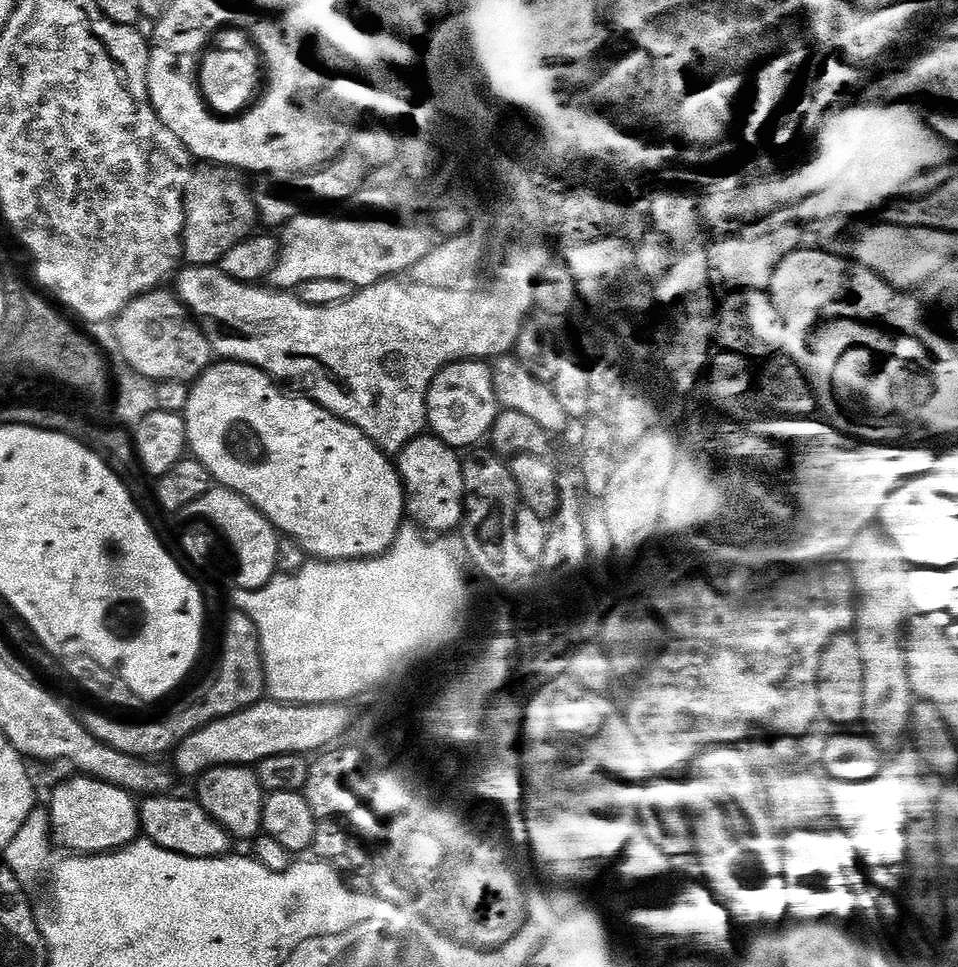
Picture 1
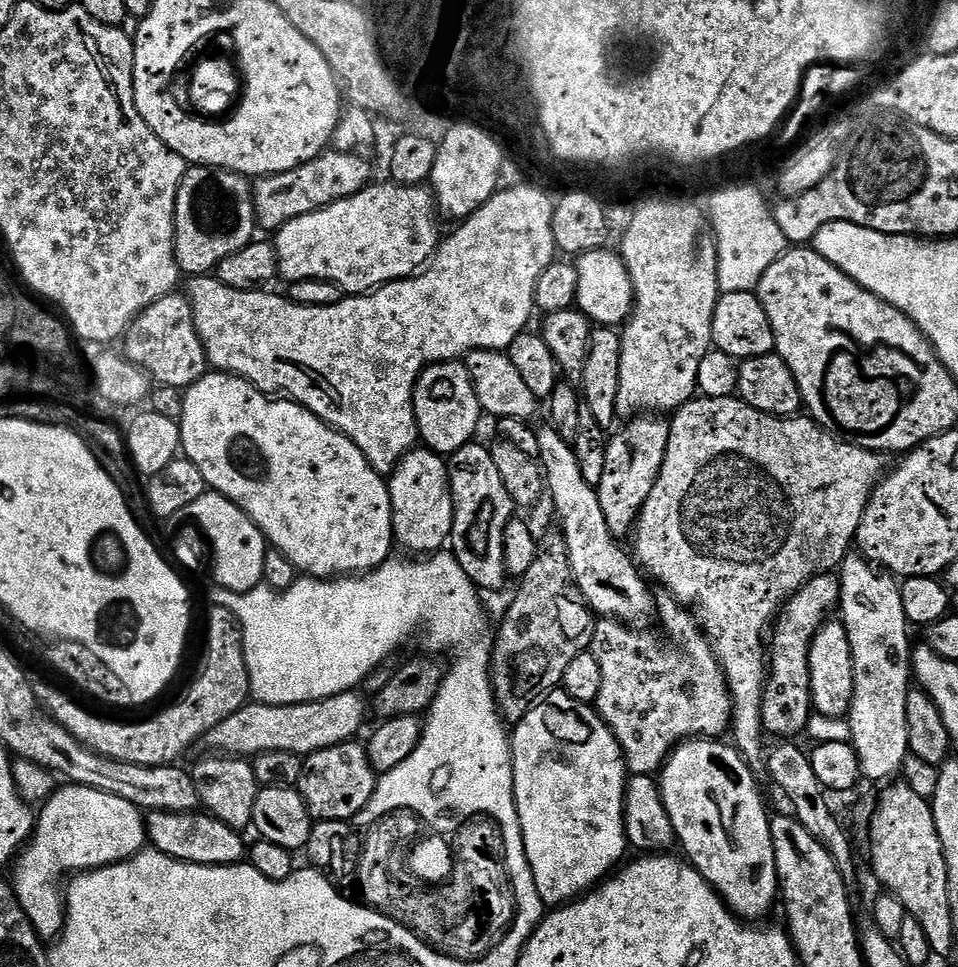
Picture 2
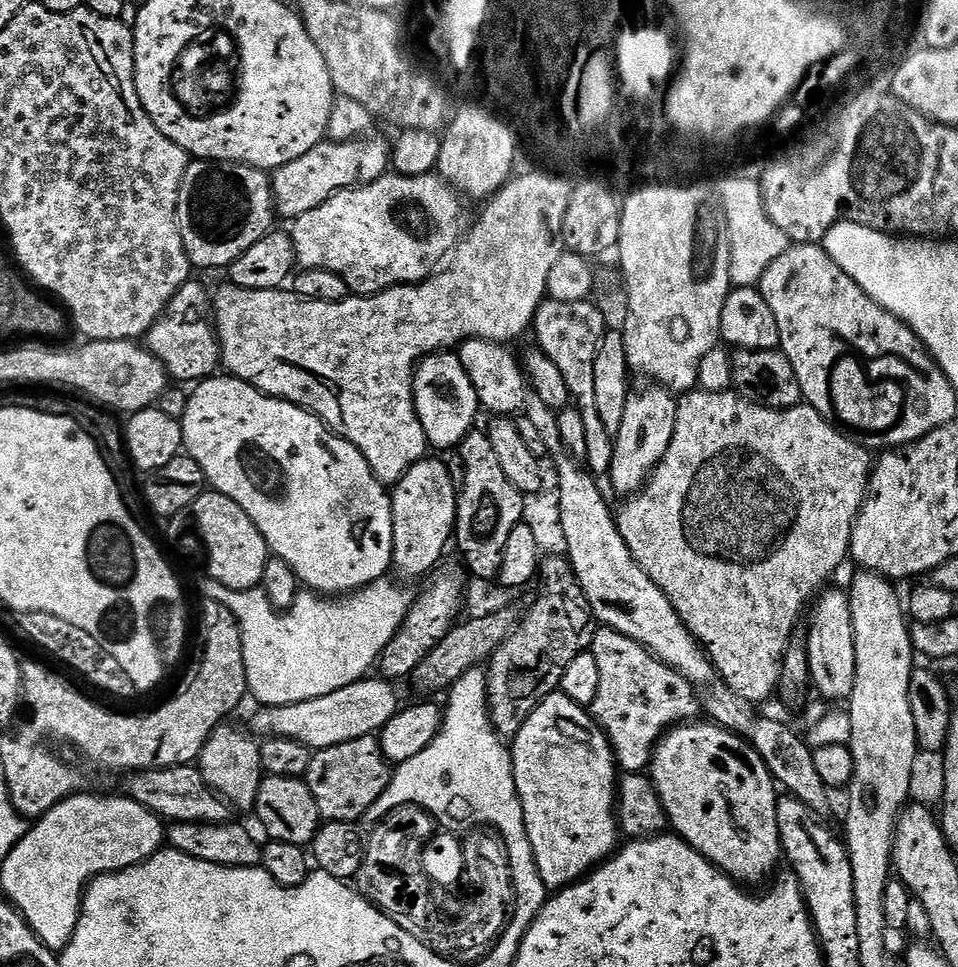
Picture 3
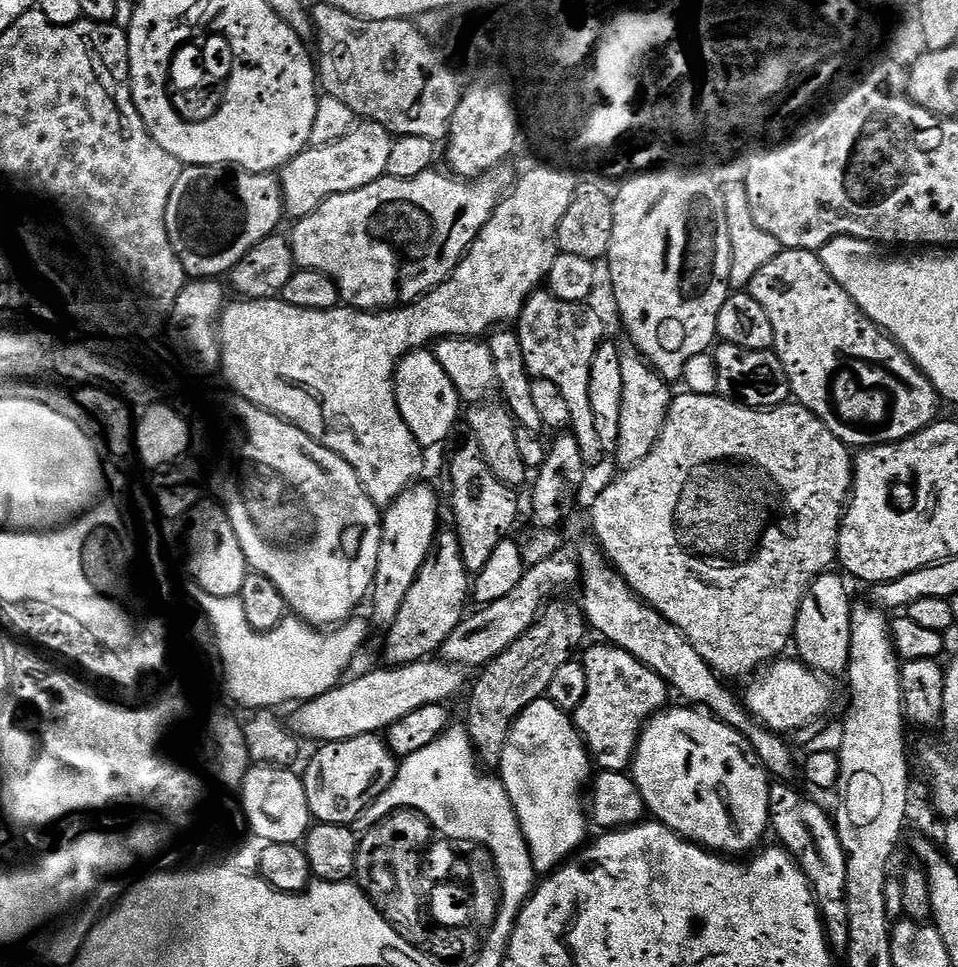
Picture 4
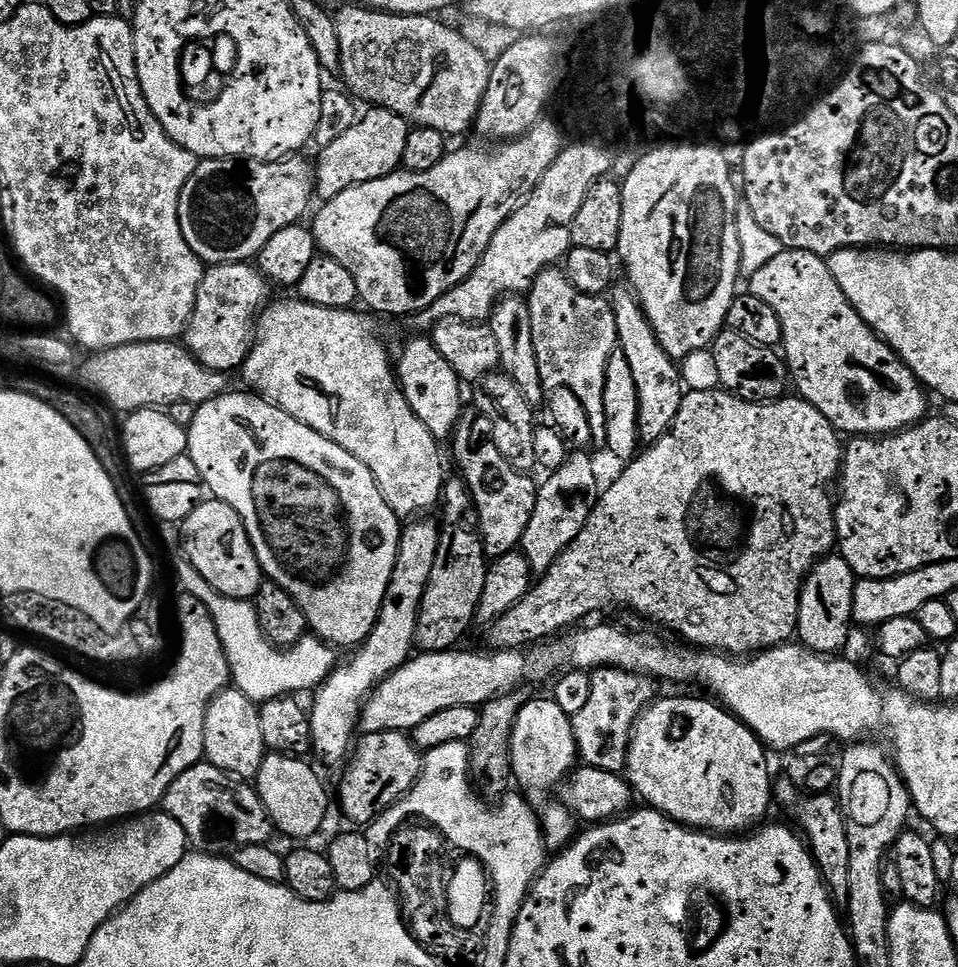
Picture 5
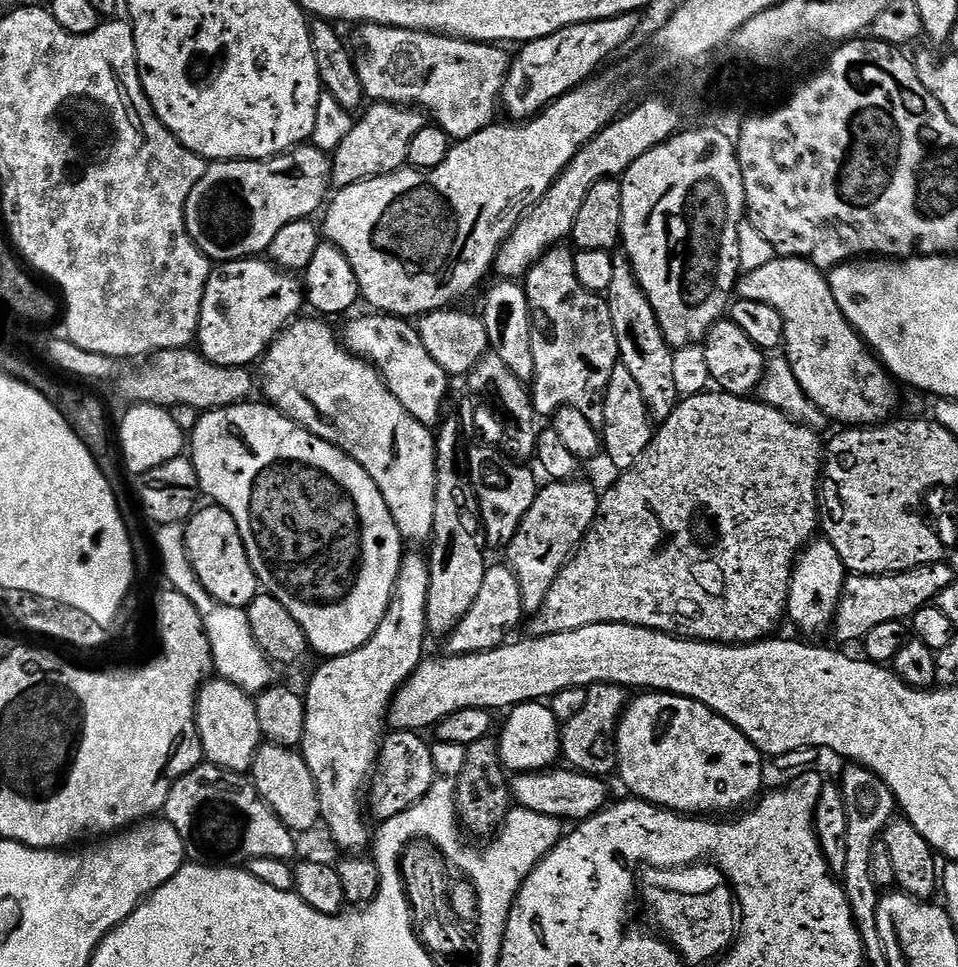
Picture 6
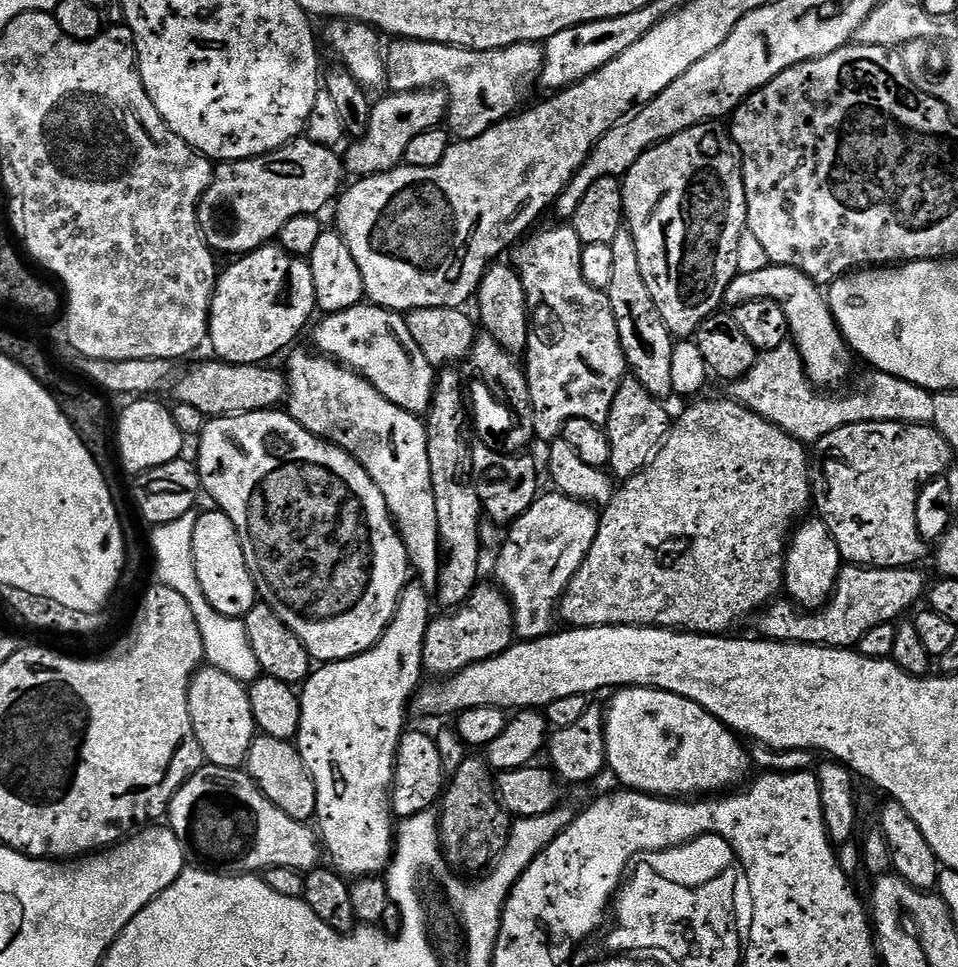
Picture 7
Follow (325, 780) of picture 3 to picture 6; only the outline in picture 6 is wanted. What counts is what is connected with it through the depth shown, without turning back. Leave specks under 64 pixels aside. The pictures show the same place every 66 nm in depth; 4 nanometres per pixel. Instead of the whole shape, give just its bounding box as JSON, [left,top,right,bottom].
[370,730,436,822]

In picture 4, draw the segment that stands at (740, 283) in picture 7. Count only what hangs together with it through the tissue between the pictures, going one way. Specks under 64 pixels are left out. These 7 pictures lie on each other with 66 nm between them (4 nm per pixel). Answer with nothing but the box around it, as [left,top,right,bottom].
[750,248,942,450]

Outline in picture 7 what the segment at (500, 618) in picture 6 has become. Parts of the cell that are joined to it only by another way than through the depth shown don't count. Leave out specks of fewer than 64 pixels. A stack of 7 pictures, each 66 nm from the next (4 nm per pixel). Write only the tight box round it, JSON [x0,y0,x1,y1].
[424,587,514,678]

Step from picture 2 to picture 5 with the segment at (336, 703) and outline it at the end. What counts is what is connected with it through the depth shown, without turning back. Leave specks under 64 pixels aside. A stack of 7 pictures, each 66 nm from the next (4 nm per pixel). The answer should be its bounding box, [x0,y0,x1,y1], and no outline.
[358,650,528,733]

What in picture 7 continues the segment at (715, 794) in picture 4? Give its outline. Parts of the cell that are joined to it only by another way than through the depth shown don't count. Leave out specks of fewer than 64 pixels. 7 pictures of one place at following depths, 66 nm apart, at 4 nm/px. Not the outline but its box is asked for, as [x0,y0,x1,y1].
[604,688,752,798]

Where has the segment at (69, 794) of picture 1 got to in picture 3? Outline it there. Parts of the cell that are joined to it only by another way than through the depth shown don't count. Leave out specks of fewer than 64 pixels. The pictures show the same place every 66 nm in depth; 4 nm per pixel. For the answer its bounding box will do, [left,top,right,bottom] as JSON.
[2,792,166,950]

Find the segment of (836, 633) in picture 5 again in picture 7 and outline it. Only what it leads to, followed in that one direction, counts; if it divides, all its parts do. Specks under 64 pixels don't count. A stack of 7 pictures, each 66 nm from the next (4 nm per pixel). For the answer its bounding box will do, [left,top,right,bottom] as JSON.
[784,519,842,610]

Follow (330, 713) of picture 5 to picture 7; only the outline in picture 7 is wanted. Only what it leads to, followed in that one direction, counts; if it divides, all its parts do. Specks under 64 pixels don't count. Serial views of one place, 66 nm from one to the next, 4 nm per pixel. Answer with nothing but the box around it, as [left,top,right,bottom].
[294,582,434,878]

